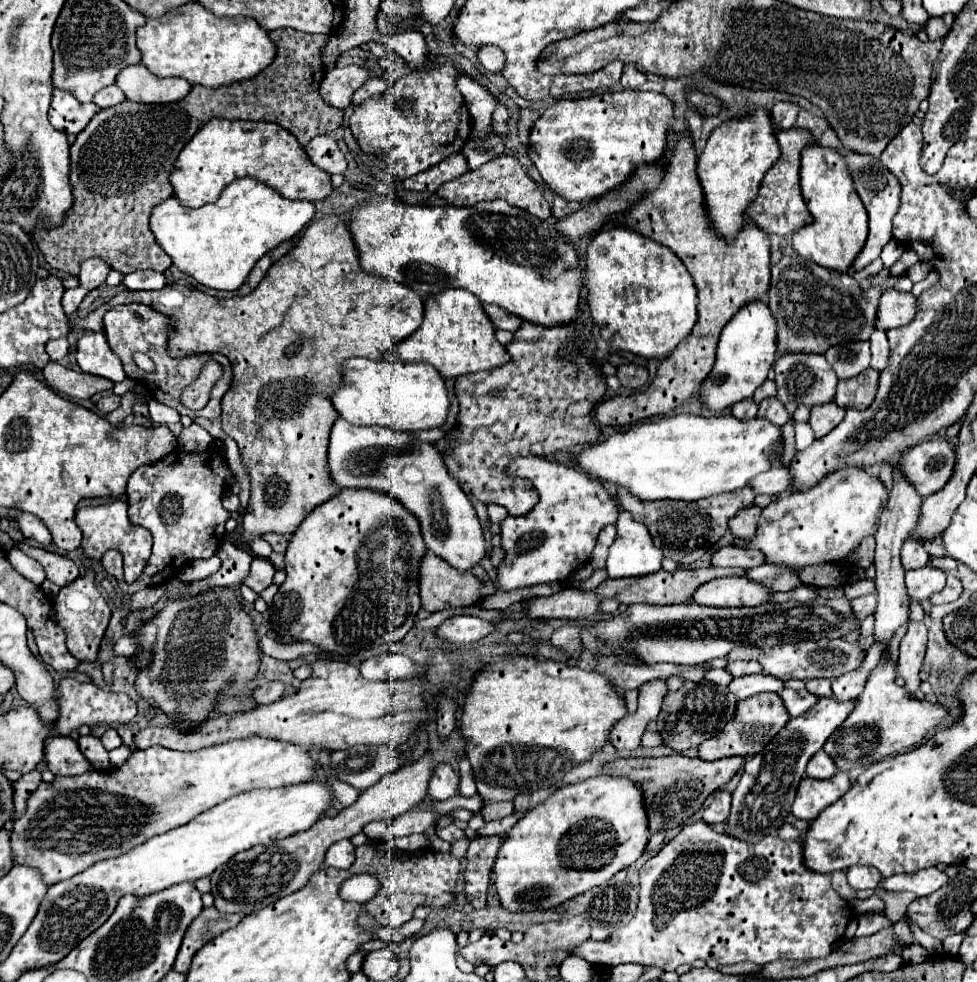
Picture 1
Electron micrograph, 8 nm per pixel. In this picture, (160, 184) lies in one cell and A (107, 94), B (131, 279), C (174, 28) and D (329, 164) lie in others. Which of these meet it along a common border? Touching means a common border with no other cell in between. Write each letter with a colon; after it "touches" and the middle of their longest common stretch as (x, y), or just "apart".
A: touches (114, 105)
B: touches (145, 269)
C: touches (247, 78)
D: touches (316, 136)

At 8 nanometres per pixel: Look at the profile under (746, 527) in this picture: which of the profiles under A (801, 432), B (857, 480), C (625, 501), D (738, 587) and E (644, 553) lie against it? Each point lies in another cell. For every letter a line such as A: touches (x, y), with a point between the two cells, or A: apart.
A: apart
B: touches (754, 533)
C: touches (737, 514)
D: apart
E: apart

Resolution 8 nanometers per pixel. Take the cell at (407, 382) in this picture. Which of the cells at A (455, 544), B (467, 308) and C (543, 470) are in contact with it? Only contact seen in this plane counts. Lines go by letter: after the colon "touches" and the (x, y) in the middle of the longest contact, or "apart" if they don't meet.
A: touches (374, 425)
B: touches (427, 363)
C: apart

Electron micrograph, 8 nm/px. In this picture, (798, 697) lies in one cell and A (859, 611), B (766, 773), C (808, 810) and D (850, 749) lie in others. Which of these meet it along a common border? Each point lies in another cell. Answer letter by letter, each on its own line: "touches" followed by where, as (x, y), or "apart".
A: apart
B: touches (806, 711)
C: apart
D: apart

